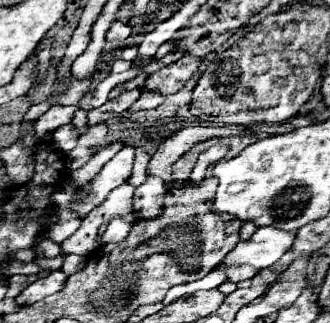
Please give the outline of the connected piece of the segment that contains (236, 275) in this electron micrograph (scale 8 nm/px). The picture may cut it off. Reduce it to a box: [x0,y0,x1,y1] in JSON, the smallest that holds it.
[227,266,259,282]

